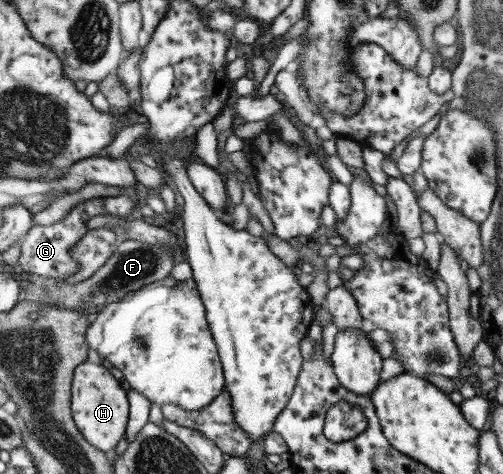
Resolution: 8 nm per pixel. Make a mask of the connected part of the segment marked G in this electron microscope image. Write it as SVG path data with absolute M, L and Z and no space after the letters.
M127 195L116 197L95 197L93 199L79 202L60 221L51 225L33 225L21 245L19 256L20 266L24 276L33 273L43 278L59 278L65 280L69 275L77 273L81 264L71 258L71 247L83 239L83 235L89 231L87 221L99 215L127 216L133 212L137 204Z

